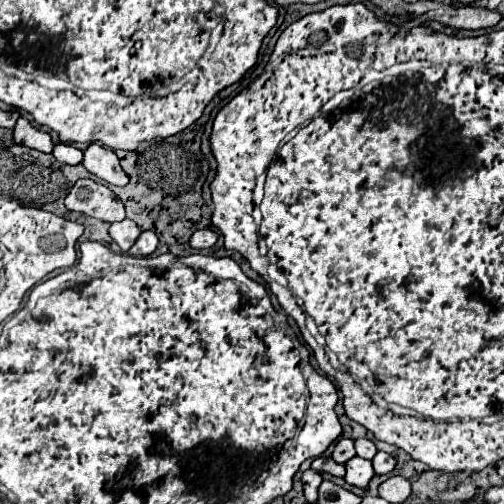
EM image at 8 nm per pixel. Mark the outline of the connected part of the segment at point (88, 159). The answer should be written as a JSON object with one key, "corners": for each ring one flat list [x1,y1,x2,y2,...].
{"corners":[[101,145,87,147,83,165,85,165,85,169,89,173,97,175,99,179,103,179,103,181,107,181,111,185,123,187,123,185,129,183,129,177,127,177,127,173,121,167,119,157,107,147,101,147]]}

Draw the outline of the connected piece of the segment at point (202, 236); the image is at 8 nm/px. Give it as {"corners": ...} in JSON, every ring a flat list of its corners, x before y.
{"corners":[[201,229,201,231,193,233,189,243,195,249,209,249,209,247,213,247,217,243,217,233,211,231,211,229]]}

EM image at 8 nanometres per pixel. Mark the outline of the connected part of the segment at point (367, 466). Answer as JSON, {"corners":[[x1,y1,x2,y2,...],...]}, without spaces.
{"corners":[[353,457,347,465,347,475,345,475,345,481,353,487,367,487,369,481,375,477,375,471,373,471,373,463,367,461,367,459,361,459,361,457]]}

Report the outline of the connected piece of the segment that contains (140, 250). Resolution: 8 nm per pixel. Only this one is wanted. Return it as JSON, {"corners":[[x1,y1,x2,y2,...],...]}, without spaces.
{"corners":[[143,231,135,245,129,249,129,255,151,255,159,247,159,239,153,231]]}

